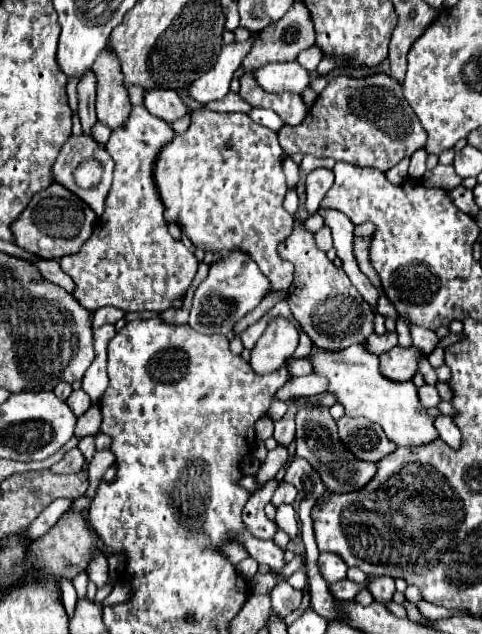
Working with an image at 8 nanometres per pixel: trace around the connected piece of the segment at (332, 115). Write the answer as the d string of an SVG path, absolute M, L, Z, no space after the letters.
M371 74L365 78L333 76L305 120L299 126L285 124L277 132L277 138L285 156L313 154L317 158L377 168L381 172L423 148L427 140L417 114L409 108L401 92L401 84L387 74Z

